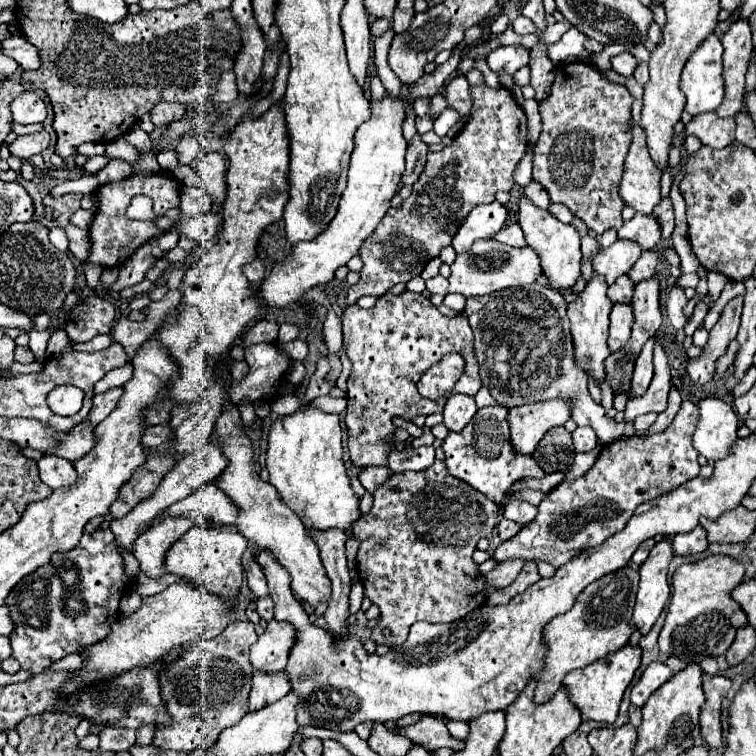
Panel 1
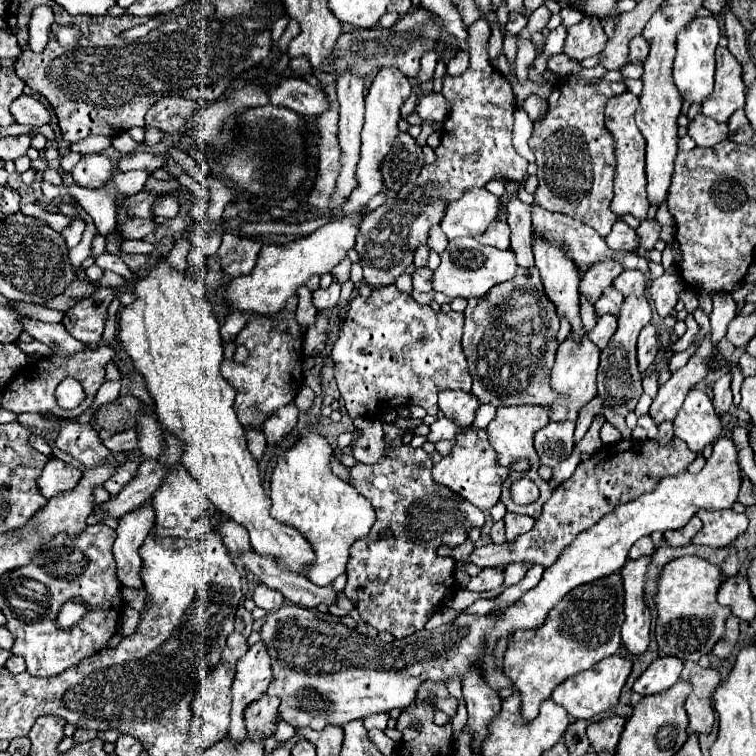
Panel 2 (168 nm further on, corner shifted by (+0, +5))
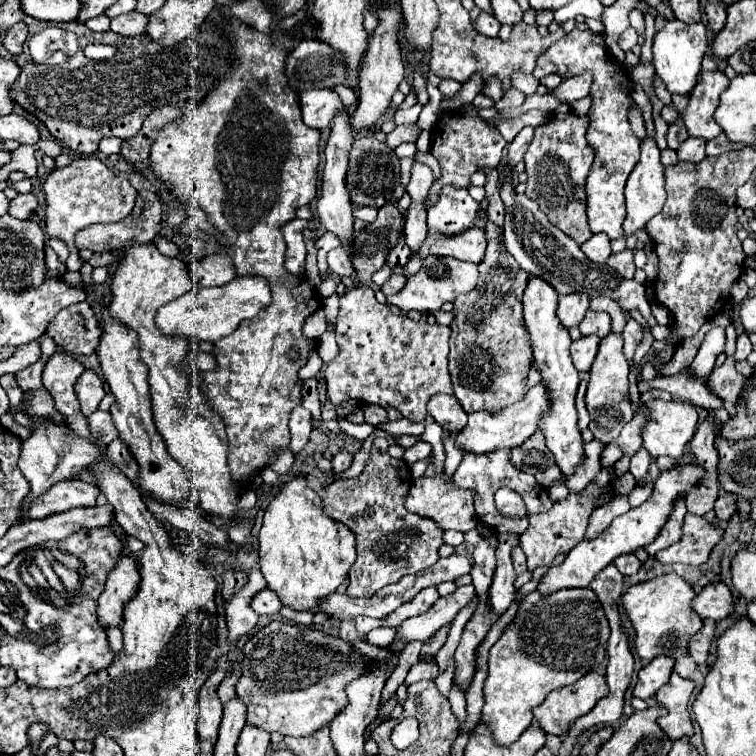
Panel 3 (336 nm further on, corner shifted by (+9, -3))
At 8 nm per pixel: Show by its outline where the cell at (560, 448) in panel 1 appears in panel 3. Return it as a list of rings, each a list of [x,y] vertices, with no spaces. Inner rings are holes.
[[[536,431],[528,441],[518,445],[516,449],[512,449],[512,463],[520,471],[536,475],[538,471],[552,467],[556,463],[556,459],[552,457],[552,451],[546,447],[544,433]]]

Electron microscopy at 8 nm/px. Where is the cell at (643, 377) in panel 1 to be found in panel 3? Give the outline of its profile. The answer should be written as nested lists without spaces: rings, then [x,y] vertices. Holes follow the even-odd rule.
[[[630,317],[628,323],[626,323],[626,327],[624,327],[624,331],[622,331],[622,335],[624,335],[624,355],[626,355],[628,361],[632,361],[634,351],[636,351],[636,347],[642,341],[642,333],[644,333],[642,327]]]

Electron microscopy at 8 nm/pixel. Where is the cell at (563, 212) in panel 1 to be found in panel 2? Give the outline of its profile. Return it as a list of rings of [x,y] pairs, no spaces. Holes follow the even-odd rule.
[[[519,199],[507,203],[507,223],[511,227],[511,249],[517,253],[521,267],[533,265],[533,237],[531,237],[531,205]]]

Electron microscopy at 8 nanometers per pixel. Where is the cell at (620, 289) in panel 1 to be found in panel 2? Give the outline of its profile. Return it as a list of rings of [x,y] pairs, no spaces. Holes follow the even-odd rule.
[[[607,287],[605,291],[603,291],[603,295],[601,295],[601,299],[593,305],[595,307],[595,315],[597,317],[601,317],[601,315],[617,315],[617,309],[621,307],[621,303],[623,303],[623,297],[621,297],[621,293],[617,293],[613,287]]]

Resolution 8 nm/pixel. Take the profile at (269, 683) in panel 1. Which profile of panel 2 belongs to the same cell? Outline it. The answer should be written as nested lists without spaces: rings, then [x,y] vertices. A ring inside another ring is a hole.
[[[263,695],[259,701],[249,705],[249,709],[245,711],[245,723],[251,741],[261,741],[263,737],[273,735],[279,723],[277,699]]]

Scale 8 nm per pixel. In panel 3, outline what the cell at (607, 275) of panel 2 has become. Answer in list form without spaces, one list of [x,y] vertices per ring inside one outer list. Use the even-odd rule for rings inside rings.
[[[572,293],[568,297],[560,297],[558,301],[558,319],[560,323],[570,329],[574,325],[580,325],[584,319],[584,313],[588,311],[590,297],[584,297],[584,293]]]

